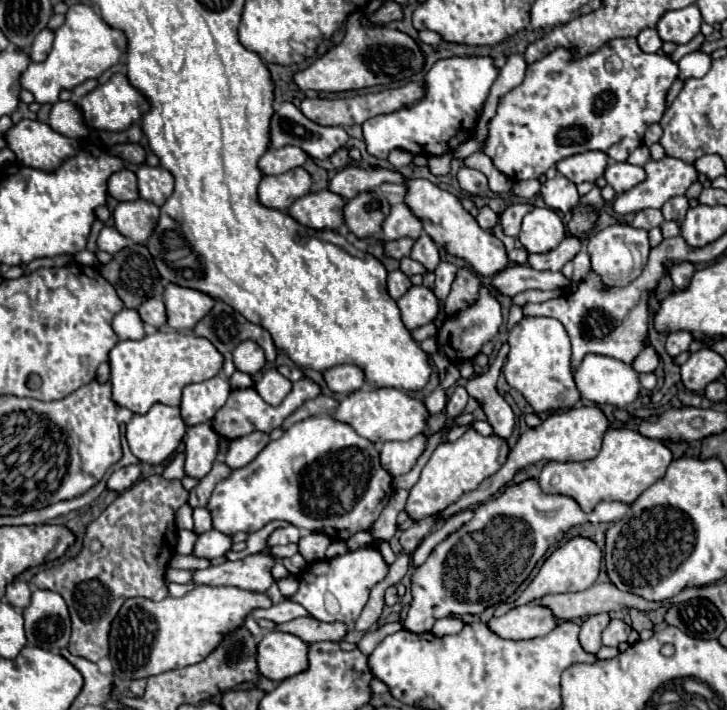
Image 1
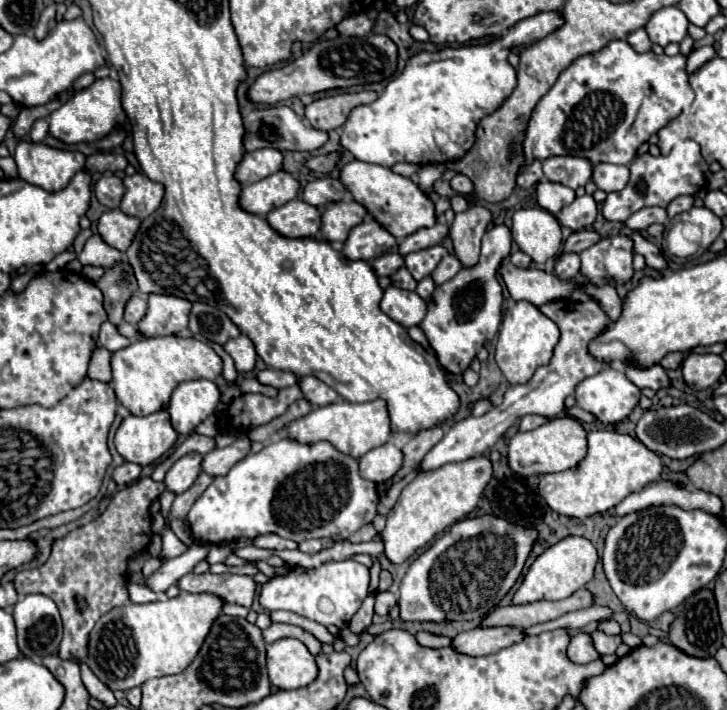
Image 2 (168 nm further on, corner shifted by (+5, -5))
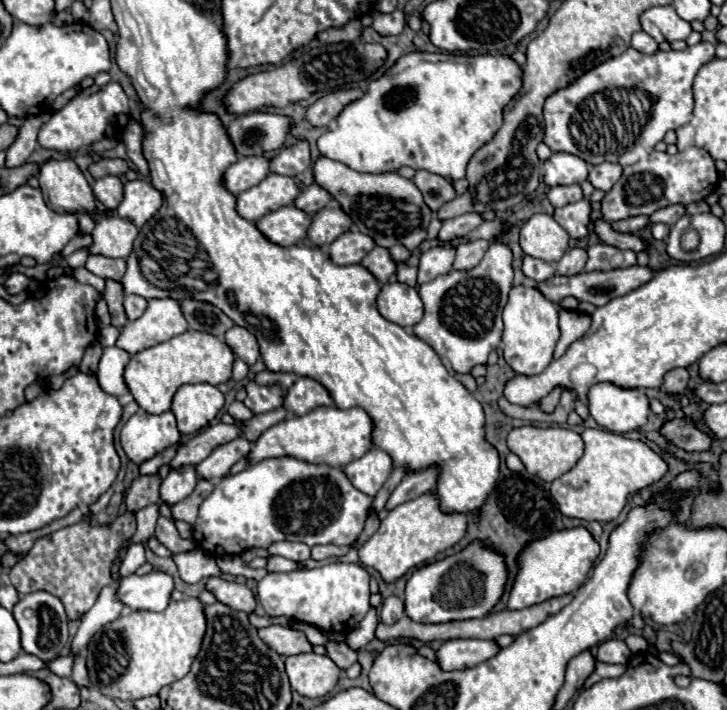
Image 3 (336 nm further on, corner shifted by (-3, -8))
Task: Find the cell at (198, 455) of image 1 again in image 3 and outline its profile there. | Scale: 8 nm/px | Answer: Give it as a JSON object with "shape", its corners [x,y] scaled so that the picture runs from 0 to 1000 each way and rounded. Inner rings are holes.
{"shape":[[[267,655],[237,661],[231,666],[231,672],[223,677],[220,703],[226,708],[231,708],[231,711],[239,711],[239,708],[256,703],[267,692],[270,677],[272,677],[272,669],[270,669],[270,658]]]}

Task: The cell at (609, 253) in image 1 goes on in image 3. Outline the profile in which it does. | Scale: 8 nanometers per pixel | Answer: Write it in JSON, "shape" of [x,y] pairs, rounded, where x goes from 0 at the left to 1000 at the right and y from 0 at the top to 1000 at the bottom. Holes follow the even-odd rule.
{"shape":[[[823,342],[809,348],[806,382],[842,382],[853,376],[869,376],[875,370],[872,354],[856,354],[850,348]]]}

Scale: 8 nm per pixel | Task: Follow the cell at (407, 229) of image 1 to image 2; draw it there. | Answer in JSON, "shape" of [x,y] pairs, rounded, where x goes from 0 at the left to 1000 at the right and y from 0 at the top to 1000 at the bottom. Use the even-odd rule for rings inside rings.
{"shape":[[[503,307],[498,315],[487,318],[470,344],[470,358],[479,366],[512,366],[517,361],[525,361],[536,349],[545,346],[545,335],[539,335],[520,313],[512,307]]]}

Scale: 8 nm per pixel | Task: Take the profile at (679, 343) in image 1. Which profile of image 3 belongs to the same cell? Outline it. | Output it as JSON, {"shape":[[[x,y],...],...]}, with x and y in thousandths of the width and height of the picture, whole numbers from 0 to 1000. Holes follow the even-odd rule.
{"shape":[[[933,517],[933,520],[924,520],[913,528],[911,548],[916,554],[941,554],[944,545],[946,545],[946,520]]]}

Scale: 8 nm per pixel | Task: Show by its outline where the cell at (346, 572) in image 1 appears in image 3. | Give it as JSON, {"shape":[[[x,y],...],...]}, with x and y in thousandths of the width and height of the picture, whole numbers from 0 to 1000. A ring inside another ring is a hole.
{"shape":[[[448,793],[435,801],[407,801],[399,807],[369,807],[355,821],[355,844],[369,866],[391,866],[429,883],[446,886],[446,892],[479,892],[484,889],[509,858],[509,807],[492,793]]]}

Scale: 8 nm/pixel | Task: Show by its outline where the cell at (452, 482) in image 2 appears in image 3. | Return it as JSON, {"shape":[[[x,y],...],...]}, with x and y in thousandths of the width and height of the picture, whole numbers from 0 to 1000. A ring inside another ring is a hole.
{"shape":[[[589,692],[561,708],[542,714],[534,728],[523,737],[517,754],[512,754],[495,770],[495,793],[514,799],[528,818],[542,818],[561,807],[567,799],[575,799],[597,787],[605,776],[613,776],[635,759],[641,751],[646,725],[644,723],[611,723],[600,692]]]}

